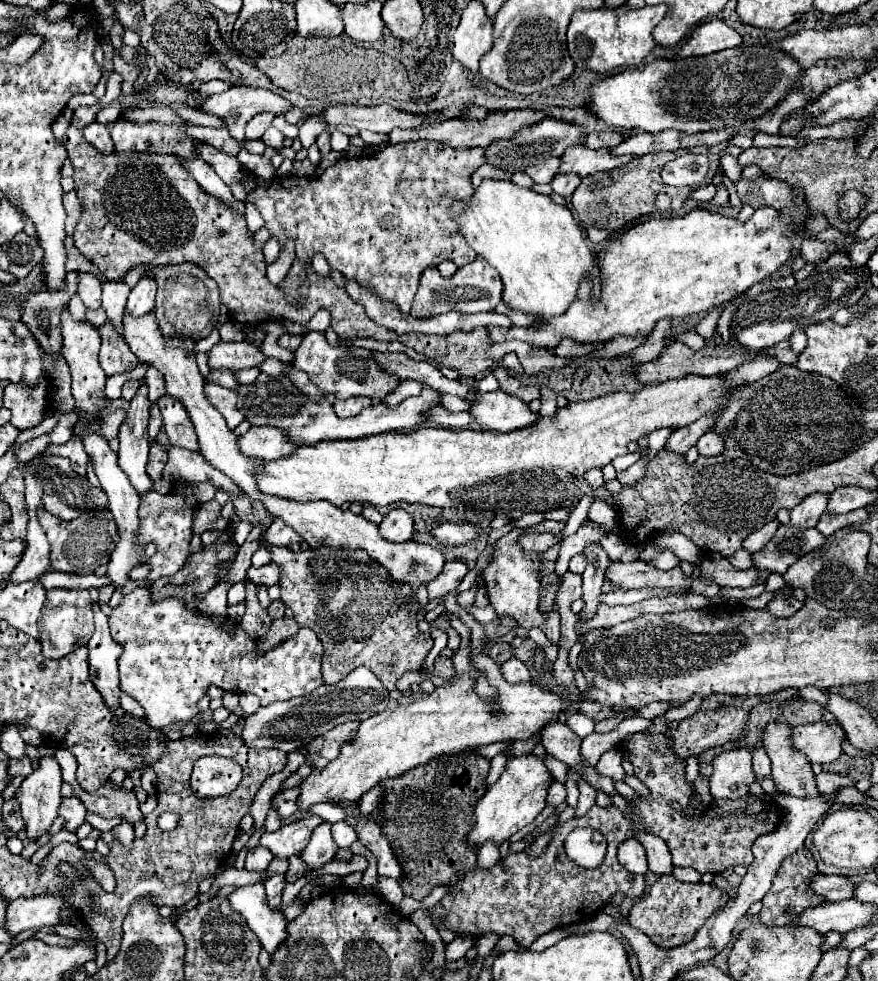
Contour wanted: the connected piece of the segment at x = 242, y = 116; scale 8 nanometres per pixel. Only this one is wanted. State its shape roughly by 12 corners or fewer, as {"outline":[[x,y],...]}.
{"outline":[[253,87],[211,95],[201,107],[227,121],[231,135],[245,141],[247,121],[271,111],[283,115],[291,103]]}

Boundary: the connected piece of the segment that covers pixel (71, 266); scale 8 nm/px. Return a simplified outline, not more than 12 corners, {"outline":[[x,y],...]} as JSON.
{"outline":[[65,237],[67,249],[66,272],[91,271],[99,279],[105,277],[95,265],[79,253],[71,243],[73,237]]}

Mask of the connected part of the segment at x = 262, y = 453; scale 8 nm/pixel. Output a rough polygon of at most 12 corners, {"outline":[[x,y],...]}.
{"outline":[[251,427],[239,437],[245,457],[281,459],[297,449],[275,427]]}

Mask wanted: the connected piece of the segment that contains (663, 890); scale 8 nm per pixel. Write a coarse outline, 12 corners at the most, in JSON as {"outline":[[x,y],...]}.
{"outline":[[659,877],[629,923],[663,949],[689,943],[725,907],[715,883]]}

